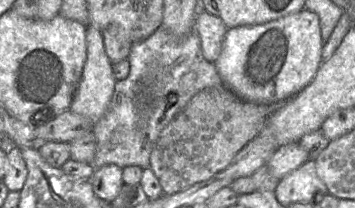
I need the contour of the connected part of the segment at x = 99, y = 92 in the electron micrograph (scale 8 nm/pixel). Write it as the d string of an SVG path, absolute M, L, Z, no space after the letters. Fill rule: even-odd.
M90 24L86 26L86 46L86 62L70 110L78 115L96 121L106 112L117 80L113 75L112 62L105 52L101 31Z

